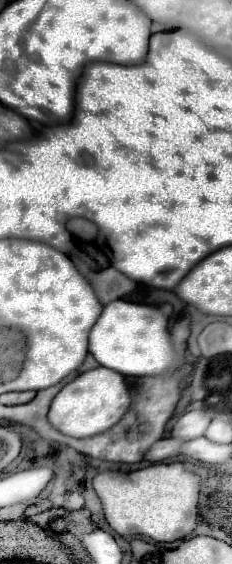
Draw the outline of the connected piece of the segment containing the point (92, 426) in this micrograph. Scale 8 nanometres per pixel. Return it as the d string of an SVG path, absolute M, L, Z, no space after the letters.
M97 367L91 371L85 371L77 375L71 383L67 383L53 399L51 409L49 409L49 423L69 435L69 437L91 437L97 433L103 433L111 429L127 411L129 407L129 387L123 379L123 375L107 369L107 367Z

